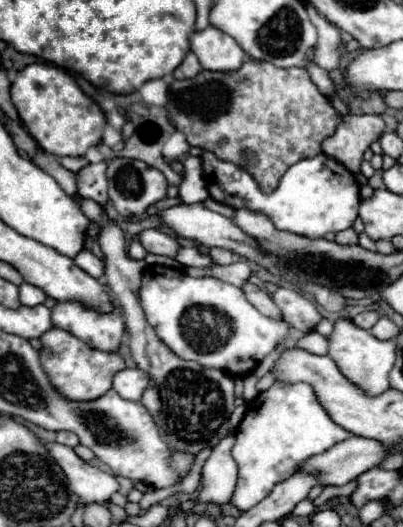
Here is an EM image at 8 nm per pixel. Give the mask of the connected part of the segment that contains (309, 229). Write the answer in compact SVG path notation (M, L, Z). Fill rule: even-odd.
M211 151L203 153L203 175L207 179L207 189L213 199L229 207L251 207L253 211L263 211L271 217L275 227L283 231L295 231L297 235L307 235L311 239L323 237L327 231L343 231L353 225L359 209L359 185L341 163L327 155L317 155L313 159L303 159L291 165L281 177L273 193L263 193L257 181L241 167L231 161L217 159Z

